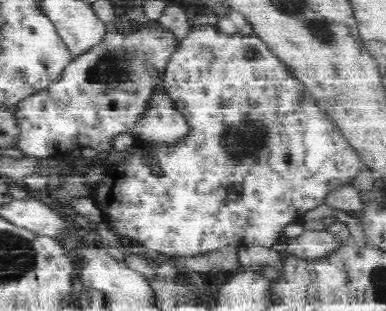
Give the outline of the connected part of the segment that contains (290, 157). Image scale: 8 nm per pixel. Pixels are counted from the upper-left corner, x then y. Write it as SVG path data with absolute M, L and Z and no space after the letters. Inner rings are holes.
M194 23L189 28L186 37L181 39L178 53L170 61L168 75L166 75L166 88L172 96L174 109L186 116L186 120L192 125L192 133L184 142L177 145L150 144L153 147L153 152L149 156L127 154L120 164L104 166L106 178L93 185L95 203L102 209L109 227L115 233L132 239L136 245L147 247L150 250L150 257L154 260L205 254L207 251L226 246L236 248L254 245L270 247L284 234L284 229L290 223L302 222L303 215L314 207L320 207L326 195L330 195L332 191L338 191L346 185L351 185L352 181L358 177L358 173L366 169L365 165L360 163L354 148L346 143L346 139L342 136L337 125L308 91L308 86L292 74L290 66L268 46L262 36L256 32L250 33L250 35L244 35L238 31L232 34L223 33L217 24L200 25L200 23ZM153 158L158 162L158 169L160 169L158 173L154 173L154 169L150 167L150 159Z

